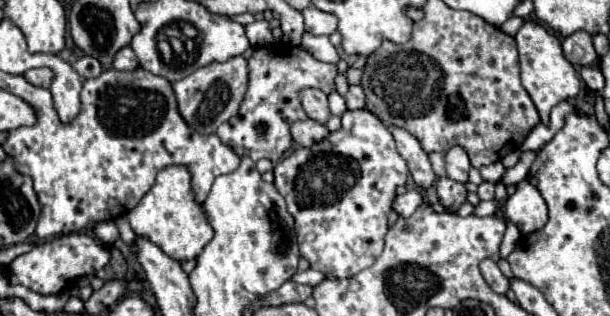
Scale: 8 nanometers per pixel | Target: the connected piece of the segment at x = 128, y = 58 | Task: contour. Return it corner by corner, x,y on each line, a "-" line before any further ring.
123,47
117,53
117,59
113,63
113,69
117,69
117,71
133,71
137,67
139,67
139,63
137,63
137,57
135,57
133,49
131,47

